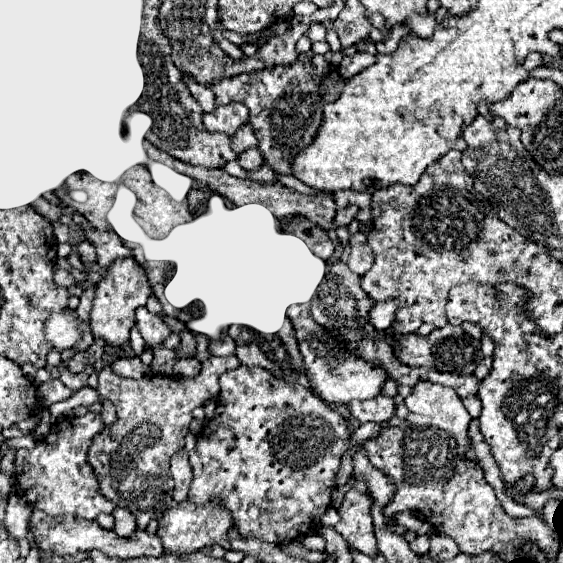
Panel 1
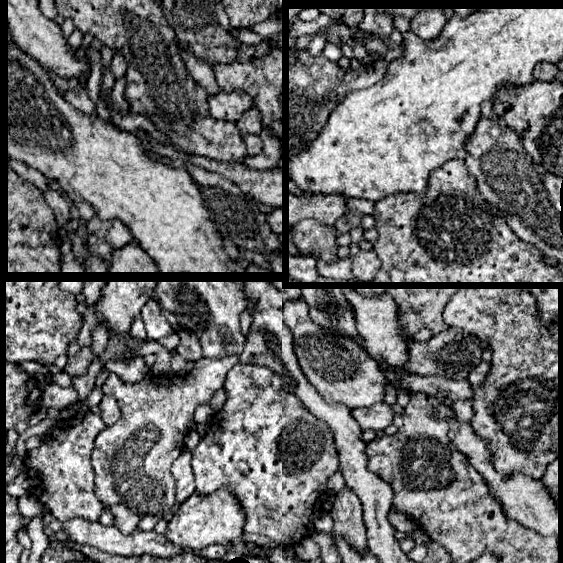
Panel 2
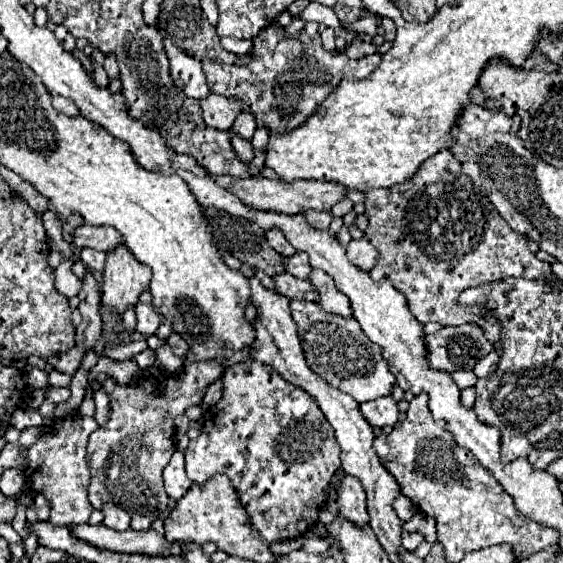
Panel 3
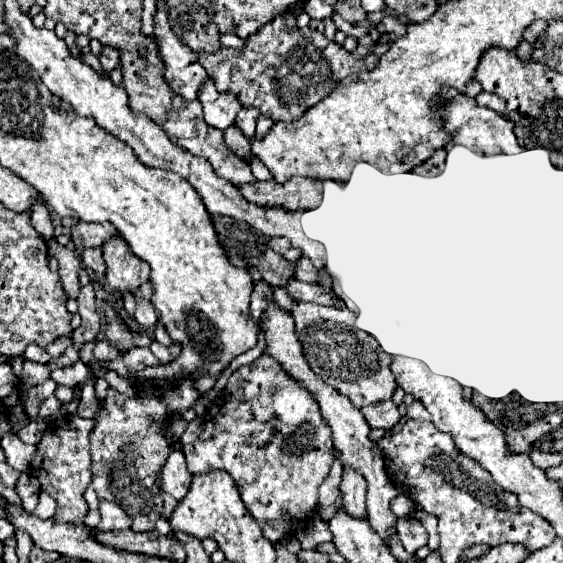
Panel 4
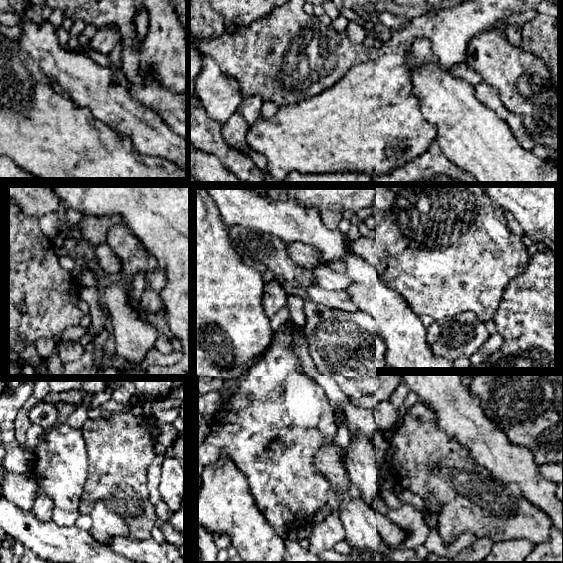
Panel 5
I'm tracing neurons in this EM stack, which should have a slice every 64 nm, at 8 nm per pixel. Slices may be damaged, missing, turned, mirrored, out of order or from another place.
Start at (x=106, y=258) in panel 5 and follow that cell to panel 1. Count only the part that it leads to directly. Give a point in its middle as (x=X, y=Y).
(x=85, y=251)

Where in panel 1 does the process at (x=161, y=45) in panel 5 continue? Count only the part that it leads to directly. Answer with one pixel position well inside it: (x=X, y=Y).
(x=204, y=95)

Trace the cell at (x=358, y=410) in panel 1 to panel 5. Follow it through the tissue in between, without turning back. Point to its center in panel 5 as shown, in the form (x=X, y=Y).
(x=383, y=416)

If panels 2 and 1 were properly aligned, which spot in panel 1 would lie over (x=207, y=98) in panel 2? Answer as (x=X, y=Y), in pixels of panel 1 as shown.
(x=200, y=108)

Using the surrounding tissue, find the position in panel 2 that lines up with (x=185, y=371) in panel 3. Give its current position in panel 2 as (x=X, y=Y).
(x=191, y=371)

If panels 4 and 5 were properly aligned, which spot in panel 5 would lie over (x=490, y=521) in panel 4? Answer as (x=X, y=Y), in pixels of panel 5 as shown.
(x=489, y=519)

